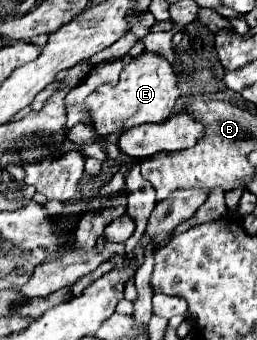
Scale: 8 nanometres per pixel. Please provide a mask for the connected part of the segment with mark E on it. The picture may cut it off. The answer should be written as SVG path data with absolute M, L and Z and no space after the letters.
M145 51L139 57L133 57L129 65L123 67L117 87L101 87L97 93L87 97L87 105L93 113L93 127L99 135L109 135L115 131L131 129L143 123L161 123L175 113L177 101L183 97L183 91L177 85L177 75L173 67L159 55Z

